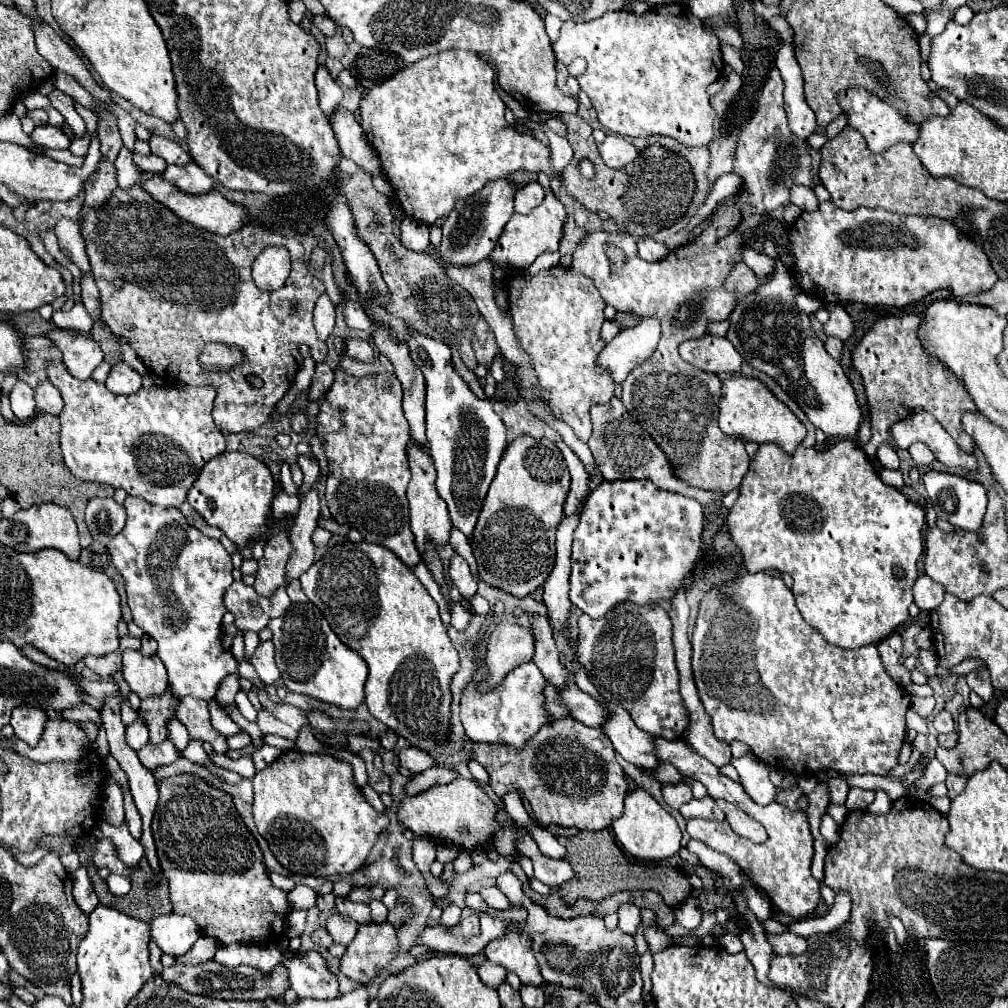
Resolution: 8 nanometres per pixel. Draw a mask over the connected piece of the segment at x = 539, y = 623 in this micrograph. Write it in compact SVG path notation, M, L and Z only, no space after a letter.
M533 613L531 615L531 629L533 629L533 637L535 637L533 663L541 669L543 677L551 685L563 687L565 681L567 681L567 669L561 667L549 619L543 617L543 615L539 615L539 613Z

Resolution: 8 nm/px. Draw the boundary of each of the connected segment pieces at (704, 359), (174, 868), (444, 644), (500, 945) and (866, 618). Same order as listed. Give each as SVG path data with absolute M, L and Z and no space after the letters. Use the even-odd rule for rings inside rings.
M703 335L699 339L681 343L679 355L693 367L707 373L737 373L743 363L743 357L737 353L727 337L713 335Z
M189 773L161 779L159 803L153 815L153 837L163 875L169 883L169 897L175 915L191 917L203 935L213 937L221 945L279 945L285 939L285 921L291 913L289 893L271 883L263 853L237 813L229 793L215 789L205 779Z
M337 543L317 563L301 575L303 593L321 609L335 635L353 651L357 651L369 665L365 683L365 703L373 717L391 727L419 749L433 749L447 739L451 719L451 691L449 683L459 669L459 655L449 641L447 629L439 617L439 607L427 593L415 573L397 559L397 555L377 543Z
M511 927L505 937L491 941L485 947L485 955L489 961L503 965L507 971L515 973L523 985L541 985L541 973L531 949L531 939L525 933L519 933Z
M845 439L845 441L835 443L827 451L815 451L811 447L799 445L793 455L787 455L777 443L761 445L755 459L749 465L745 481L741 483L741 497L731 507L731 513L727 517L727 525L729 525L729 531L731 531L733 543L741 549L741 553L745 557L745 565L747 565L749 573L773 569L773 571L789 573L793 577L793 593L795 593L795 601L797 601L797 607L799 607L803 619L811 627L815 627L829 643L833 643L837 647L843 647L843 649L879 643L891 631L895 631L895 627L903 625L909 619L909 605L913 603L911 587L913 587L913 583L917 579L917 559L923 553L925 511L923 511L923 507L909 501L901 491L893 489L891 485L885 485L879 479L879 475L875 473L875 467L871 465L869 457L859 447L859 443Z

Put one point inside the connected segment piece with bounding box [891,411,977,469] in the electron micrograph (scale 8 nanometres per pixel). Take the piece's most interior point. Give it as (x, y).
(920, 426)

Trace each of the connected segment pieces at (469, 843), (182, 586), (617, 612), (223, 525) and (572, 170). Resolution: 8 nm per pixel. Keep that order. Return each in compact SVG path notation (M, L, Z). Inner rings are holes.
M455 779L447 785L435 785L429 791L419 793L417 797L409 797L399 805L399 821L409 827L415 835L431 835L435 839L445 839L455 843L461 849L475 849L481 843L489 841L497 831L499 823L495 821L497 811L493 799L485 793L485 789L473 779ZM459 831L467 831L461 835Z
M127 497L125 499L127 509L127 523L125 529L115 535L107 549L111 553L113 565L119 569L119 573L125 579L127 589L127 605L133 613L133 621L157 641L159 649L157 655L165 663L169 673L169 687L175 691L177 697L197 697L197 699L213 699L219 681L235 673L237 661L229 651L221 645L221 629L223 629L223 615L227 613L223 595L227 587L233 583L231 571L231 555L227 549L215 541L205 537L201 531L197 531L193 525L187 523L183 513L175 507L159 507L153 503L147 503L141 497Z
M623 603L613 607L613 611L601 619L581 615L577 653L601 695L611 703L621 703L639 729L669 741L675 741L685 733L689 711L679 695L671 619L663 607L637 607L633 603Z
M225 451L205 463L197 481L189 489L187 501L211 527L221 529L235 543L235 547L243 551L249 543L257 543L267 533L273 495L275 483L269 467L247 453Z
M561 115L561 119L567 127L567 139L575 153L573 161L563 171L563 181L571 189L567 191L567 195L571 195L575 201L579 201L583 207L587 207L593 213L601 213L601 211L607 213L609 217L617 221L621 231L627 231L635 237L653 237L655 233L675 225L681 217L685 217L687 209L693 203L693 197L697 197L699 173L703 171L703 169L695 169L693 163L687 161L685 145L681 145L677 139L667 135L651 135L649 147L645 147L645 151L639 151L633 163L615 171L605 167L605 163L601 163L601 157L597 155L597 145L591 133L593 129L589 123L585 123L579 115ZM669 147L683 147L683 153L677 153ZM581 157L587 157L593 161L595 165L593 181L587 181L579 173Z

